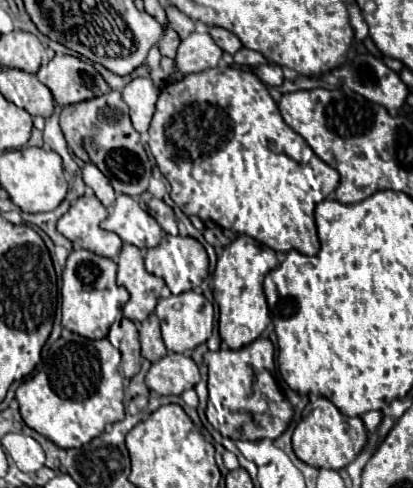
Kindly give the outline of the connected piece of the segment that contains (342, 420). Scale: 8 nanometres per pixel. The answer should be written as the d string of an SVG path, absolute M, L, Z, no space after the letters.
M319 397L315 401L311 401L305 411L303 417L299 421L299 425L293 431L293 451L295 455L317 469L343 469L347 467L367 445L367 429L363 425L363 421L359 417L345 417L329 399Z

